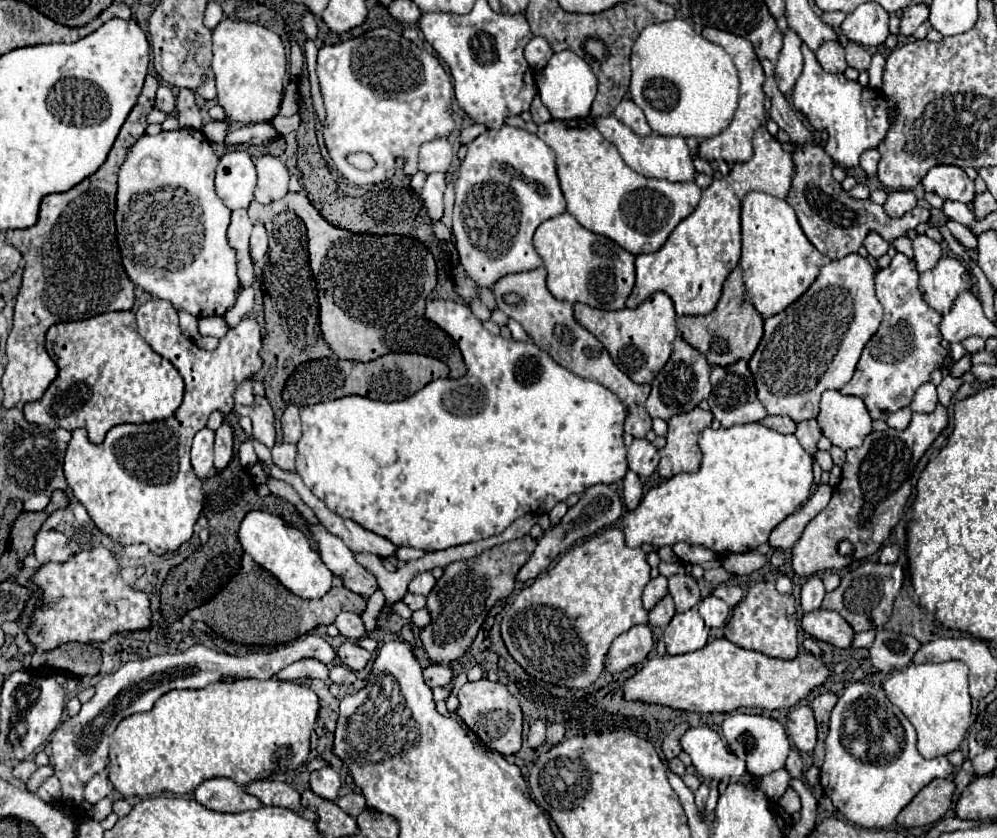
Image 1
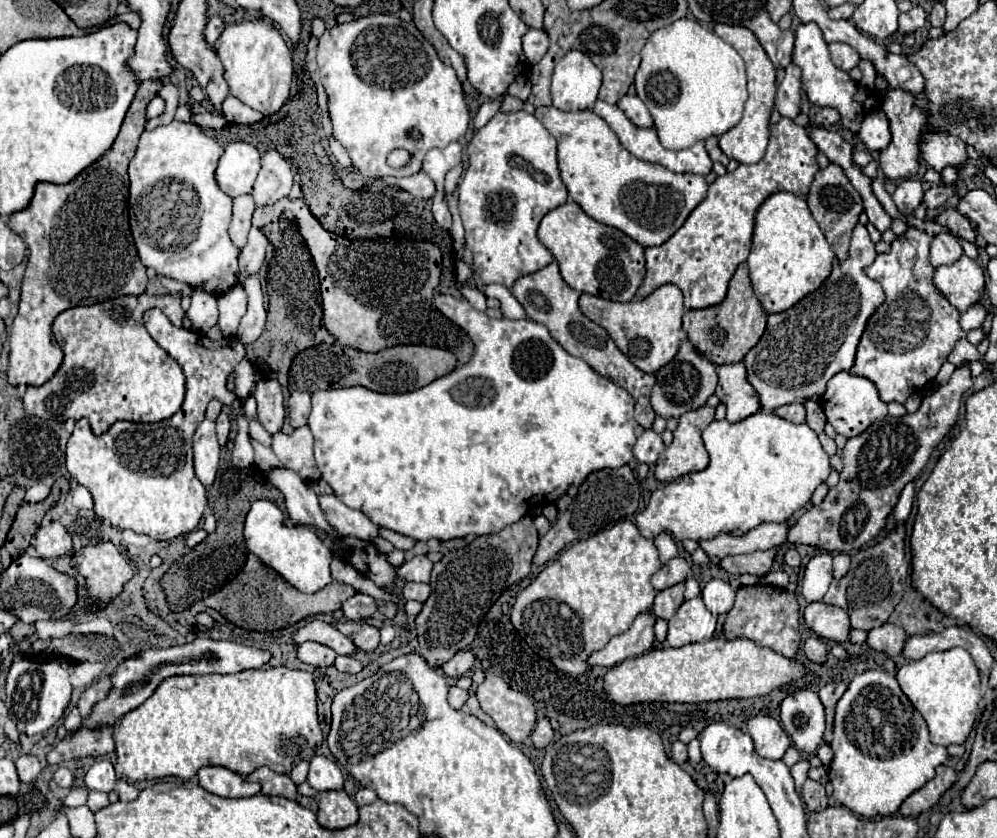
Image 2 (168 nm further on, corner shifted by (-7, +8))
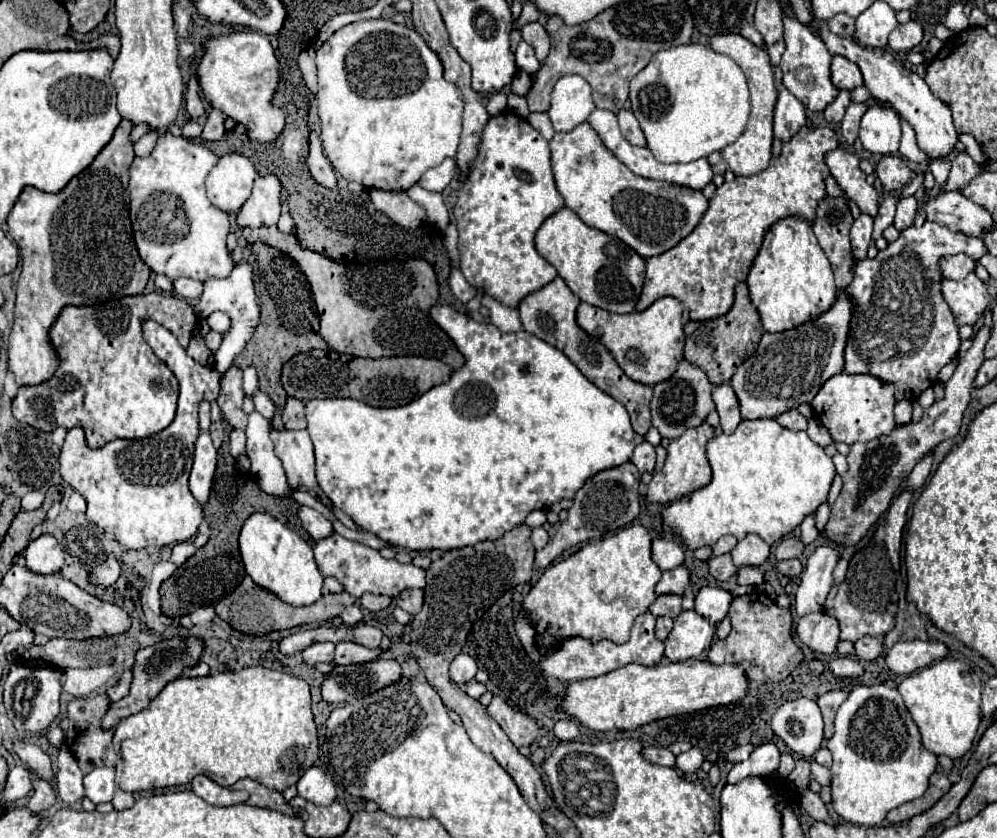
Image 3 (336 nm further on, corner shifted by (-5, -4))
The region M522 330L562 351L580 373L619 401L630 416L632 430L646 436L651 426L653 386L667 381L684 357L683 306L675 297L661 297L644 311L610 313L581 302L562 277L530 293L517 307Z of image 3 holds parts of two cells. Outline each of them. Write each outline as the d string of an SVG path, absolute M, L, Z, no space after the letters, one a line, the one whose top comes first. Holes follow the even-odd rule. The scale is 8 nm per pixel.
M557 276L548 285L530 293L519 303L517 311L522 330L562 351L588 381L594 383L598 389L619 401L626 408L632 430L639 435L646 436L646 432L651 426L650 402L653 397L653 386L644 385L644 383L638 383L628 378L614 360L612 353L600 343L600 340L588 335L578 326L576 310L580 302L581 299L572 293L564 279Z
M661 297L644 311L628 314L610 313L580 302L576 310L576 323L588 335L600 340L628 378L644 385L656 386L670 379L679 361L684 358L683 306L675 297Z

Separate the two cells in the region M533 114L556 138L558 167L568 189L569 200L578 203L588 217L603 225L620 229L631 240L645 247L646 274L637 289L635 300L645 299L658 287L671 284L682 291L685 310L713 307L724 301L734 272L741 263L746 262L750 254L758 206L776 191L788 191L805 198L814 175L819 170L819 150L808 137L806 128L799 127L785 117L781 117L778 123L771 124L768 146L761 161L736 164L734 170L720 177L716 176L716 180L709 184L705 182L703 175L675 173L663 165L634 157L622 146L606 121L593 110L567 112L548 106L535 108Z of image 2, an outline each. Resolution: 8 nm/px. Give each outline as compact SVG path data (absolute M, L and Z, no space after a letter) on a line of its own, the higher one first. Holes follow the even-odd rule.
M548 106L535 108L533 114L556 138L558 167L562 181L568 189L569 200L578 203L588 217L603 225L620 229L642 247L662 245L670 239L686 222L693 209L707 196L706 188L709 183L705 182L705 176L694 173L675 173L663 165L641 161L634 157L622 146L606 121L598 117L593 110L567 112Z
M785 117L771 124L768 146L761 161L736 164L731 172L716 176L706 188L704 201L693 209L680 229L662 245L645 247L646 274L635 300L645 299L658 287L671 284L682 291L685 310L722 303L734 272L750 254L758 206L776 191L788 191L805 198L819 170L818 151L805 127Z

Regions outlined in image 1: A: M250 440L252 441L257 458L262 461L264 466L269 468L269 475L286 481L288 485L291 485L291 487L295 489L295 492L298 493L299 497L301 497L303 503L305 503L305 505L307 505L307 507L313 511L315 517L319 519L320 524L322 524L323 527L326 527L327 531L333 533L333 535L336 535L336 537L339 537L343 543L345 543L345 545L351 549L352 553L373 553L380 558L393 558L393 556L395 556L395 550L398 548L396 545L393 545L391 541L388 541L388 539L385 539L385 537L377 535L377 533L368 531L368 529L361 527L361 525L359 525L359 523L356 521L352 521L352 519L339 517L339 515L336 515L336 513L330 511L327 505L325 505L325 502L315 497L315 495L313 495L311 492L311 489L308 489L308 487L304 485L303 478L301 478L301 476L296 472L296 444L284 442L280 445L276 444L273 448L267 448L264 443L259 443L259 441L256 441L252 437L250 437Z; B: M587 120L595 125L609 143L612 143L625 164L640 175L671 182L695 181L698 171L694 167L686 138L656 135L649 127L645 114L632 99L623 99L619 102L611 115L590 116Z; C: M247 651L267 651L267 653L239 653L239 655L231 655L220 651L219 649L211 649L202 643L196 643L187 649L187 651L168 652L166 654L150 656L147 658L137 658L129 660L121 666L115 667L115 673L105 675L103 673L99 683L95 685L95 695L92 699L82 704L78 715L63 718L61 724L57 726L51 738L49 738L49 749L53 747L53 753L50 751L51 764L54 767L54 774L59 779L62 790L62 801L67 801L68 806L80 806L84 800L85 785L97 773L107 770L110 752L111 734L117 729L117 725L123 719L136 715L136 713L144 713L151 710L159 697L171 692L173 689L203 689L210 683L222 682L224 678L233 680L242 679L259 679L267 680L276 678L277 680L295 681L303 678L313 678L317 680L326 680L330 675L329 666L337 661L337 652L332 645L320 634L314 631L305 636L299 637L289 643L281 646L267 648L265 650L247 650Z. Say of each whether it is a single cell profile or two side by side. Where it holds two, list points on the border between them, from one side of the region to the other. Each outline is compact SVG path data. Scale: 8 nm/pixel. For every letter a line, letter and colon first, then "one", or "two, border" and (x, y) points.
A: two, border (270, 448), (269, 452), (272, 460), (278, 466), (284, 470), (295, 472)
B: two, border (611, 114), (626, 124), (636, 134), (645, 135), (652, 133)
C: two, border (328, 667), (316, 658), (299, 658), (284, 666), (275, 675), (276, 677)

